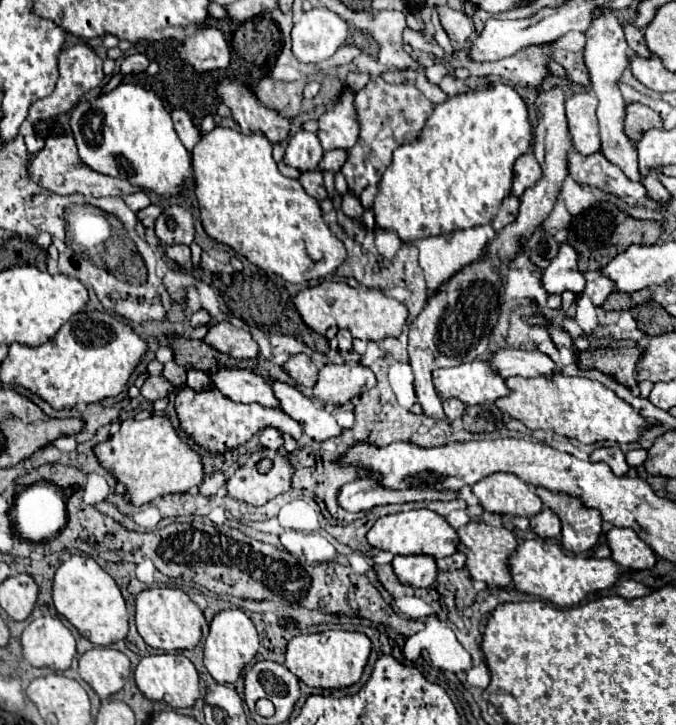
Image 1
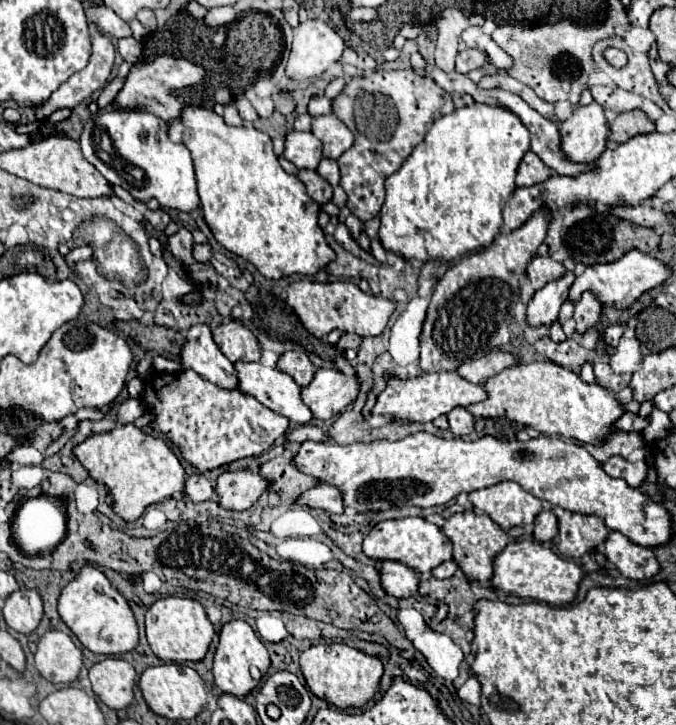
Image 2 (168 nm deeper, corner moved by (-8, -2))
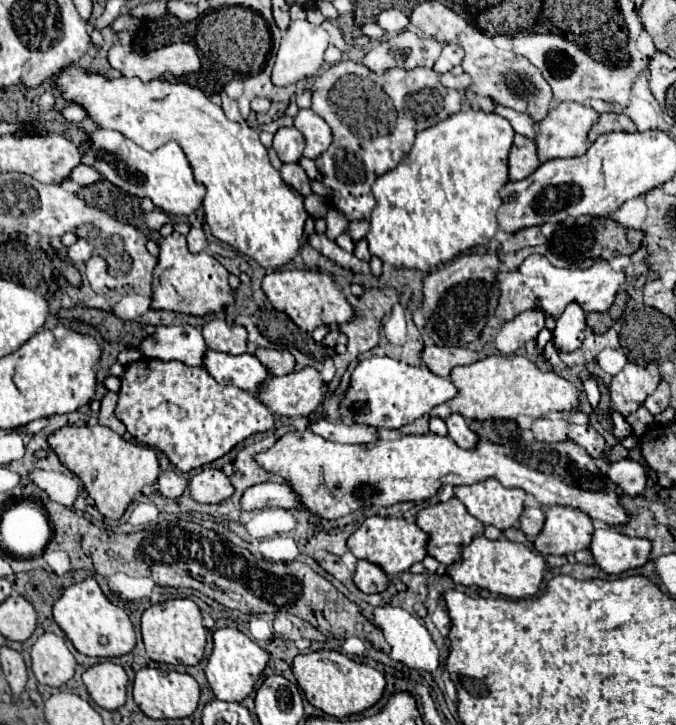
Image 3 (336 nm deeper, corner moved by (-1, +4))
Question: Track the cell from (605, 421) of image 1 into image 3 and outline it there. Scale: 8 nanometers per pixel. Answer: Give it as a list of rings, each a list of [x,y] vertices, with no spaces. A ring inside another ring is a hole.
[[[492,355],[472,365],[458,365],[452,369],[448,379],[456,385],[458,393],[452,401],[434,407],[428,417],[448,419],[452,413],[460,413],[466,419],[516,419],[518,415],[542,417],[552,411],[572,411],[578,405],[578,389],[558,377],[556,373],[548,371],[542,373],[532,361],[520,355]]]

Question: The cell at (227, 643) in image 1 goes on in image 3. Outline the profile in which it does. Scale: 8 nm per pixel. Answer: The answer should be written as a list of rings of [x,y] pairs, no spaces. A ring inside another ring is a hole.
[[[224,627],[214,631],[214,651],[206,665],[208,683],[220,701],[244,701],[252,691],[256,681],[260,679],[262,671],[266,669],[268,653],[260,649],[252,639],[240,633],[234,627]]]

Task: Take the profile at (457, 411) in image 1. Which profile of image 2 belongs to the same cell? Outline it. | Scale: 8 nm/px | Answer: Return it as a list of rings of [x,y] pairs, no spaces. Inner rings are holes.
[[[455,407],[447,417],[449,417],[449,425],[451,425],[449,429],[455,437],[467,437],[473,431],[475,417],[465,407]]]

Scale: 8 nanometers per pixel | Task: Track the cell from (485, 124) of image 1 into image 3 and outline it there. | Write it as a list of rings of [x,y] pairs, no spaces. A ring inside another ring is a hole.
[[[466,109],[460,111],[456,115],[450,115],[448,119],[436,123],[430,129],[424,129],[416,135],[416,141],[412,145],[410,155],[392,171],[380,175],[376,179],[376,183],[372,185],[372,193],[376,197],[376,209],[372,211],[372,221],[370,221],[370,233],[366,237],[366,241],[370,239],[370,253],[376,255],[382,263],[392,265],[394,269],[418,269],[418,271],[430,271],[434,267],[438,267],[440,263],[446,263],[450,259],[454,259],[458,253],[472,249],[472,247],[486,247],[490,243],[490,239],[494,237],[494,233],[498,231],[498,221],[496,221],[496,211],[500,207],[500,187],[508,183],[508,153],[512,147],[512,139],[514,139],[514,129],[512,125],[496,115],[496,113],[484,113],[484,111],[476,111],[476,109]]]

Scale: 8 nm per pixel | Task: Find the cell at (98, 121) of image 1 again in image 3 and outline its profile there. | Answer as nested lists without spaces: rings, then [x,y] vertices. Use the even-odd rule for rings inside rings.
[[[96,129],[90,139],[92,147],[82,155],[82,163],[94,167],[104,179],[122,191],[138,197],[150,197],[158,209],[172,215],[192,215],[202,205],[206,189],[194,181],[192,167],[178,143],[170,141],[164,147],[148,153],[136,143],[128,141],[124,135],[108,129]]]

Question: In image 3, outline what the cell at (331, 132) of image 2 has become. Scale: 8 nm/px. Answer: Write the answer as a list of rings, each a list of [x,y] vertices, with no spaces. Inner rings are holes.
[[[300,109],[298,115],[294,117],[294,127],[306,139],[304,157],[308,157],[308,159],[316,159],[332,143],[332,131],[330,131],[330,127],[312,109]]]

